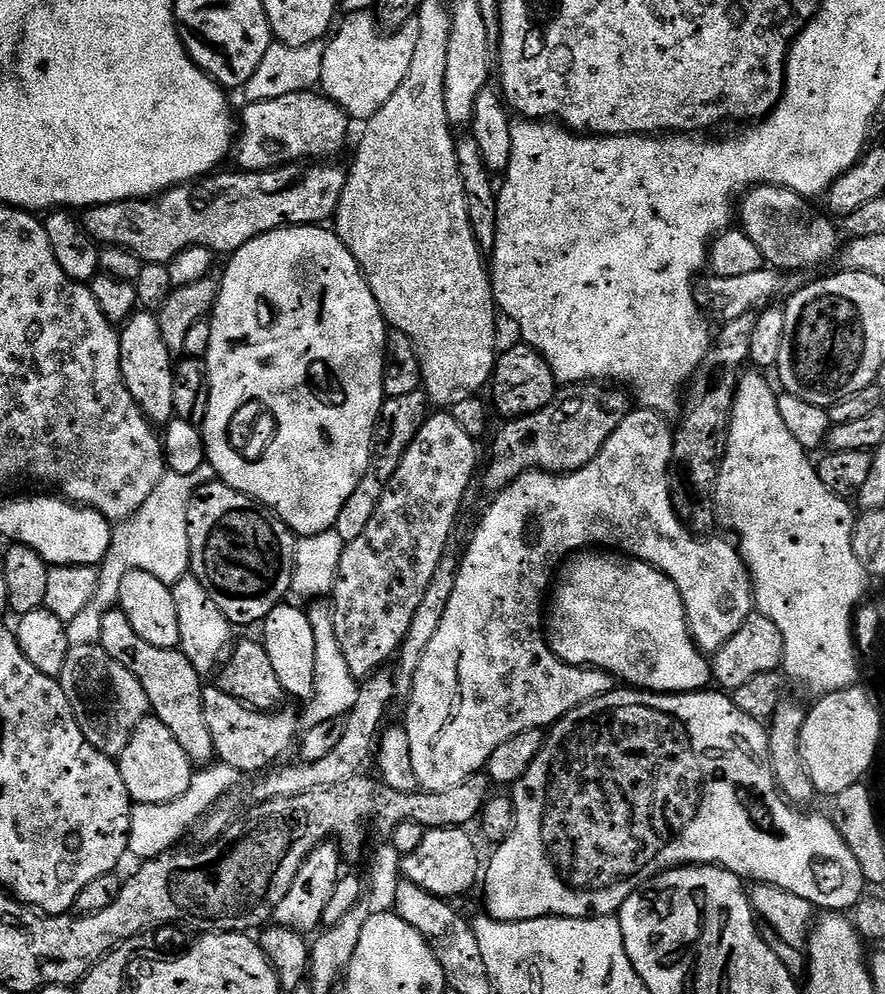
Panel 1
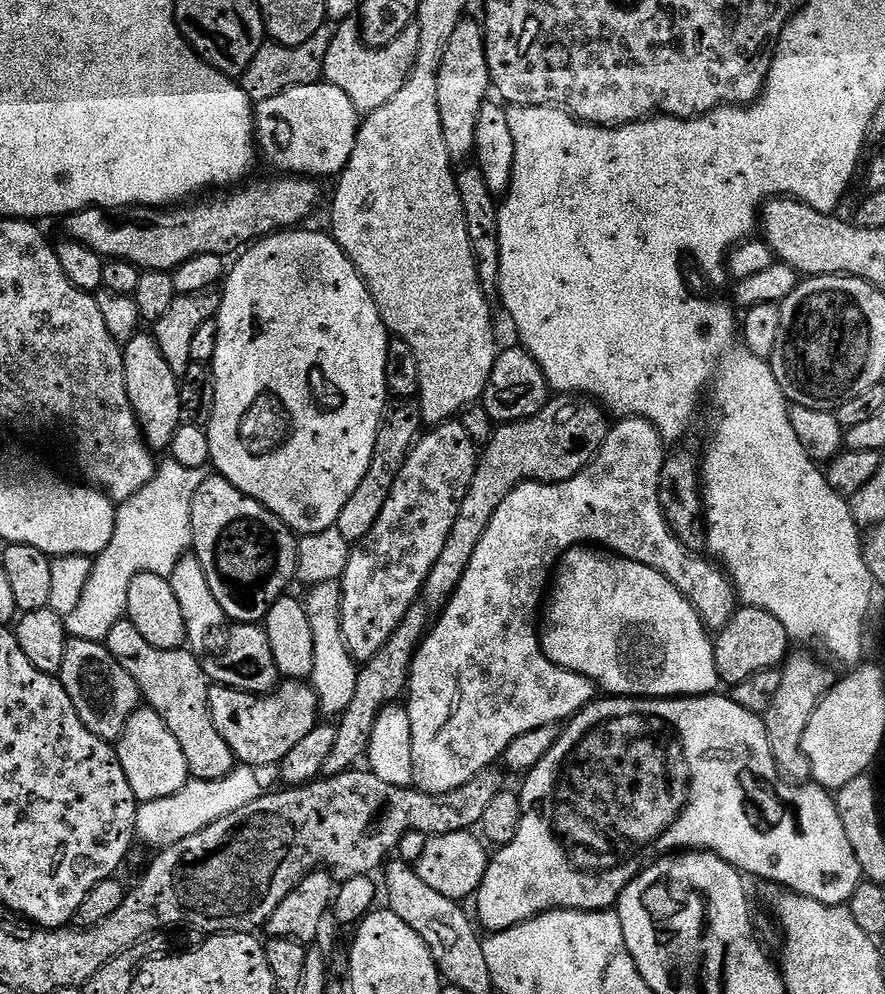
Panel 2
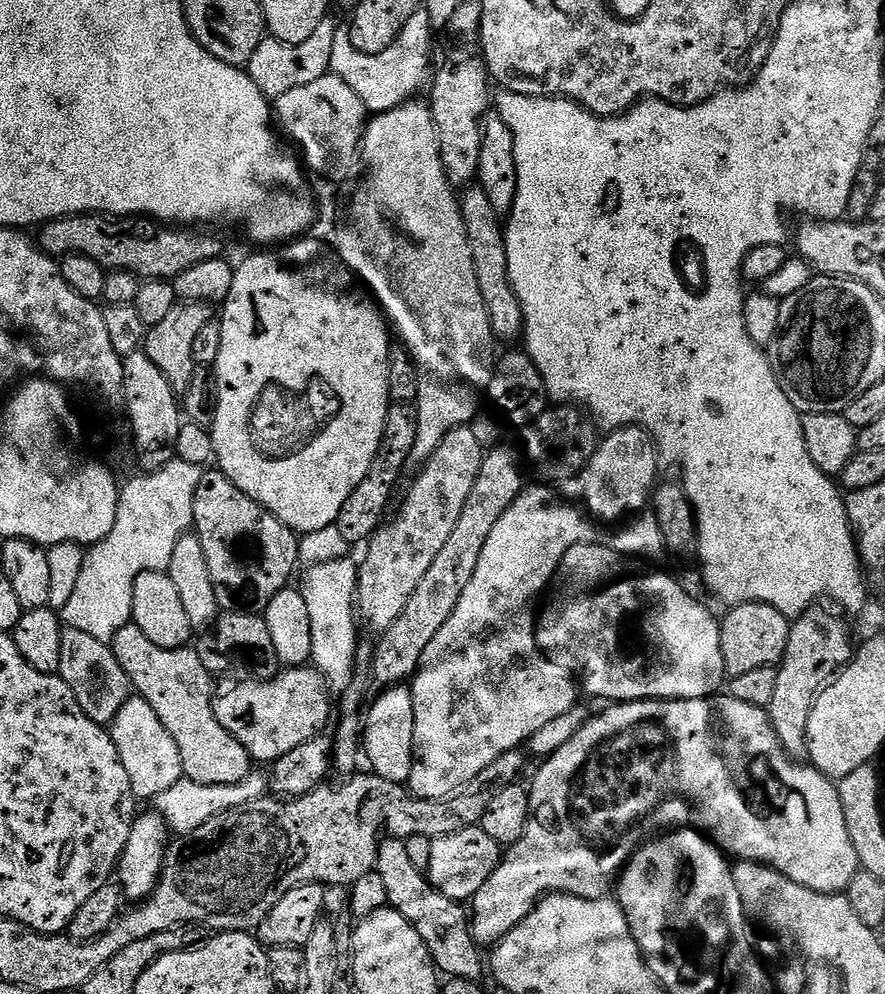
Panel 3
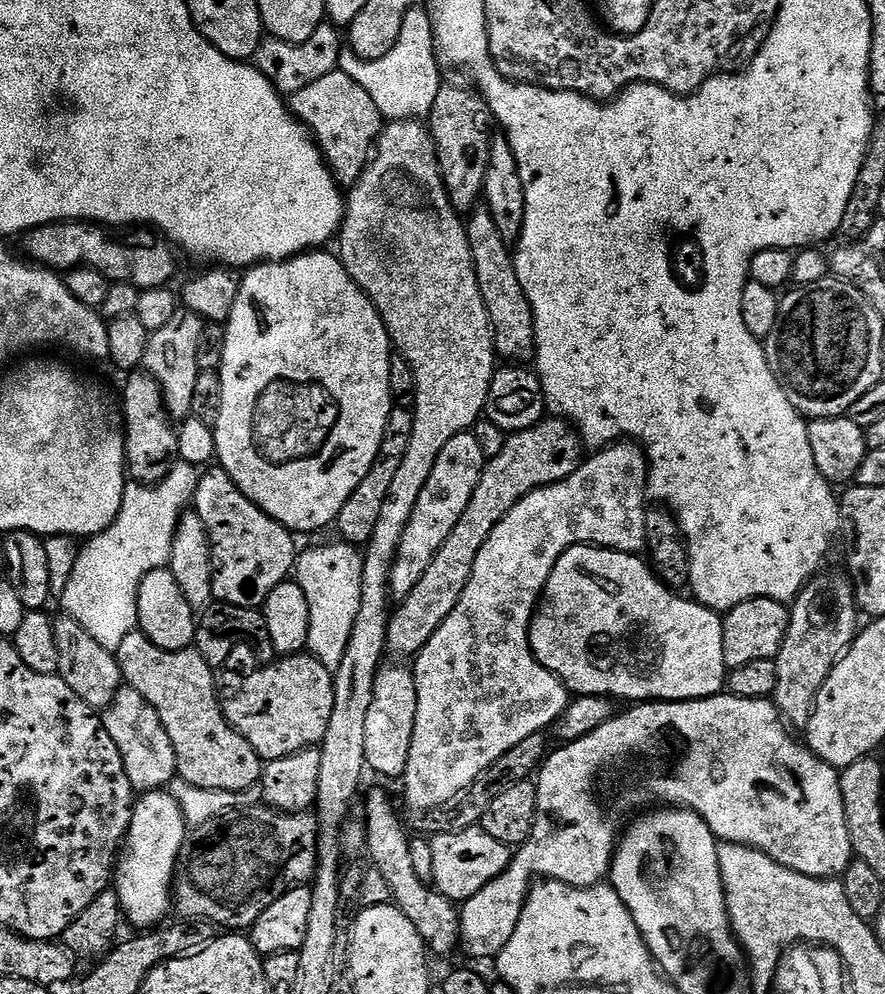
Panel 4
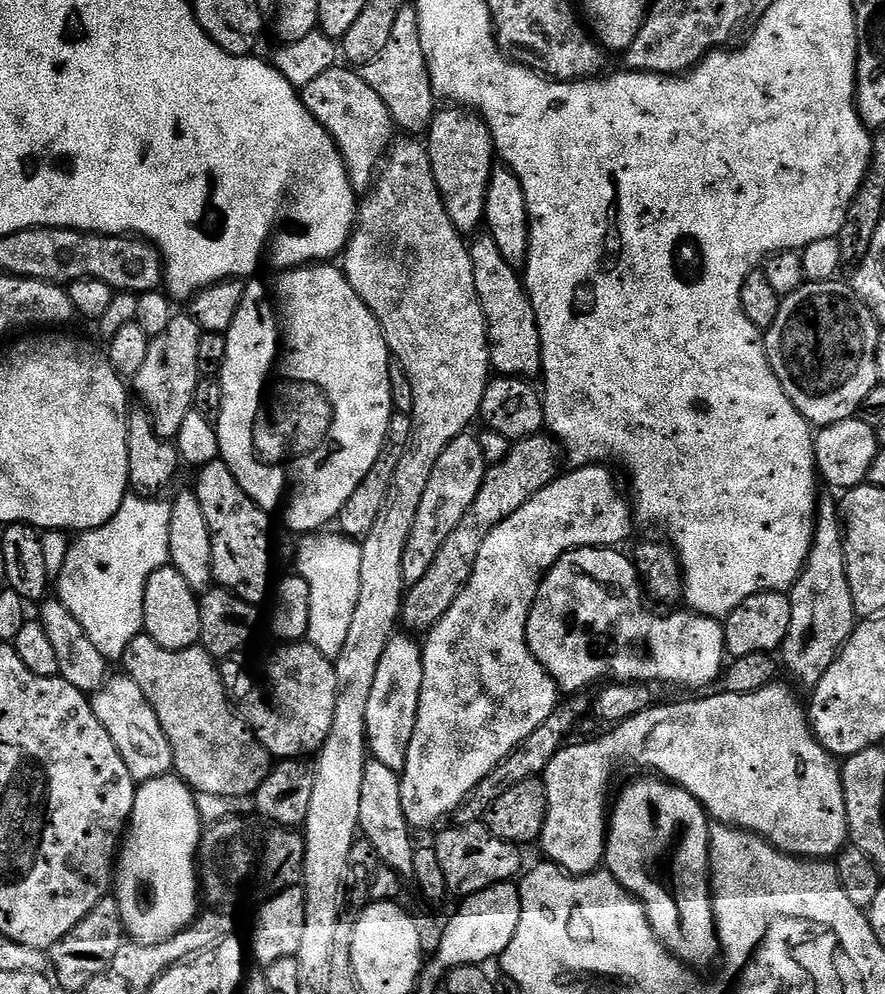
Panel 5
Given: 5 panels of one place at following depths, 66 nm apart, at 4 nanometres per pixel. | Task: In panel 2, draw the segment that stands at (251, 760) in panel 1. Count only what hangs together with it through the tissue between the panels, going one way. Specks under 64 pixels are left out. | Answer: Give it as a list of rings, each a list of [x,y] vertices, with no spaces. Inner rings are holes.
[[[285,679],[280,687],[266,696],[255,696],[223,686],[208,689],[208,705],[218,734],[236,755],[241,765],[264,770],[267,764],[279,766],[282,758],[321,723],[320,703],[311,683]]]

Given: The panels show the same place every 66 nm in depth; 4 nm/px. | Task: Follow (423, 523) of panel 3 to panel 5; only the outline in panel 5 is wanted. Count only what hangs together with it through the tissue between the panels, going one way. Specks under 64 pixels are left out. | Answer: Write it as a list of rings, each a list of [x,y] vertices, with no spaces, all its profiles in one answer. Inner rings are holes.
[[[465,434],[454,438],[454,442],[442,450],[442,458],[438,458],[434,474],[430,474],[426,494],[418,505],[418,518],[414,518],[414,530],[410,530],[406,554],[402,558],[405,585],[422,582],[438,550],[442,550],[446,538],[450,538],[450,533],[458,526],[458,522],[462,522],[466,510],[470,510],[474,498],[478,498],[478,490],[482,490],[482,478],[489,467],[482,458],[482,446],[475,435]]]

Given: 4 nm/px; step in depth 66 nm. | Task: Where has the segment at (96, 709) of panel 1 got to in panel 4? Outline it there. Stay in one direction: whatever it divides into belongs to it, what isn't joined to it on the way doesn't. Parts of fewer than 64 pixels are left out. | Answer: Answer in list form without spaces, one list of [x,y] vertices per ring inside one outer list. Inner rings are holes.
[[[66,614],[57,615],[53,619],[54,639],[58,645],[58,666],[60,667],[58,675],[64,679],[66,686],[86,702],[86,706],[103,710],[114,702],[118,690],[122,687],[122,677],[120,667],[116,661],[113,649],[106,646],[98,646],[78,622],[74,622]]]

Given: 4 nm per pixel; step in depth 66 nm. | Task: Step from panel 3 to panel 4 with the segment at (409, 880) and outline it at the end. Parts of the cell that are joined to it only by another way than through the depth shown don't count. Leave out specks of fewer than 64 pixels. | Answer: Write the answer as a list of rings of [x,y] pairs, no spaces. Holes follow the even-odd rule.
[[[372,788],[368,797],[364,800],[364,842],[366,845],[366,856],[369,856],[371,867],[386,878],[390,885],[392,898],[397,908],[414,922],[414,930],[422,938],[424,947],[428,949],[433,957],[448,956],[455,948],[461,947],[460,939],[460,908],[451,900],[447,900],[441,892],[427,880],[420,880],[414,865],[410,859],[410,846],[412,840],[396,813],[396,804],[392,796],[384,788]]]

